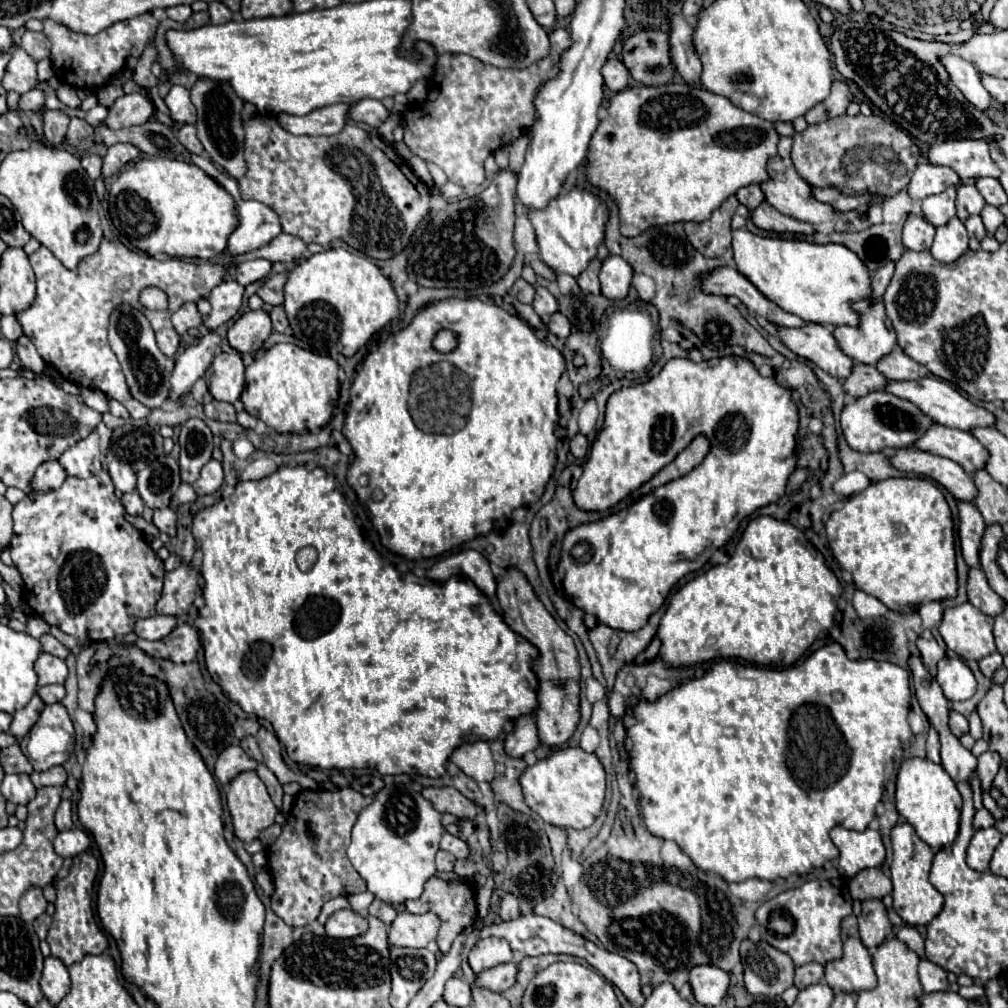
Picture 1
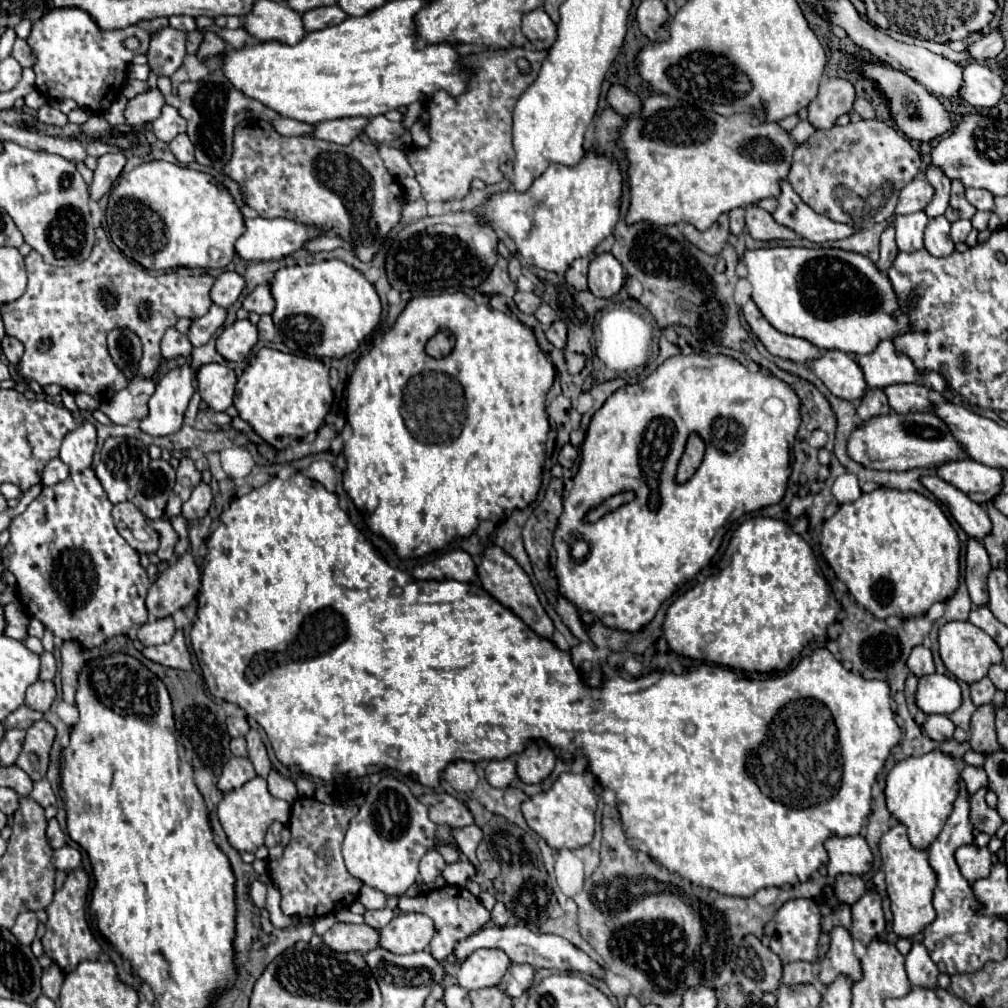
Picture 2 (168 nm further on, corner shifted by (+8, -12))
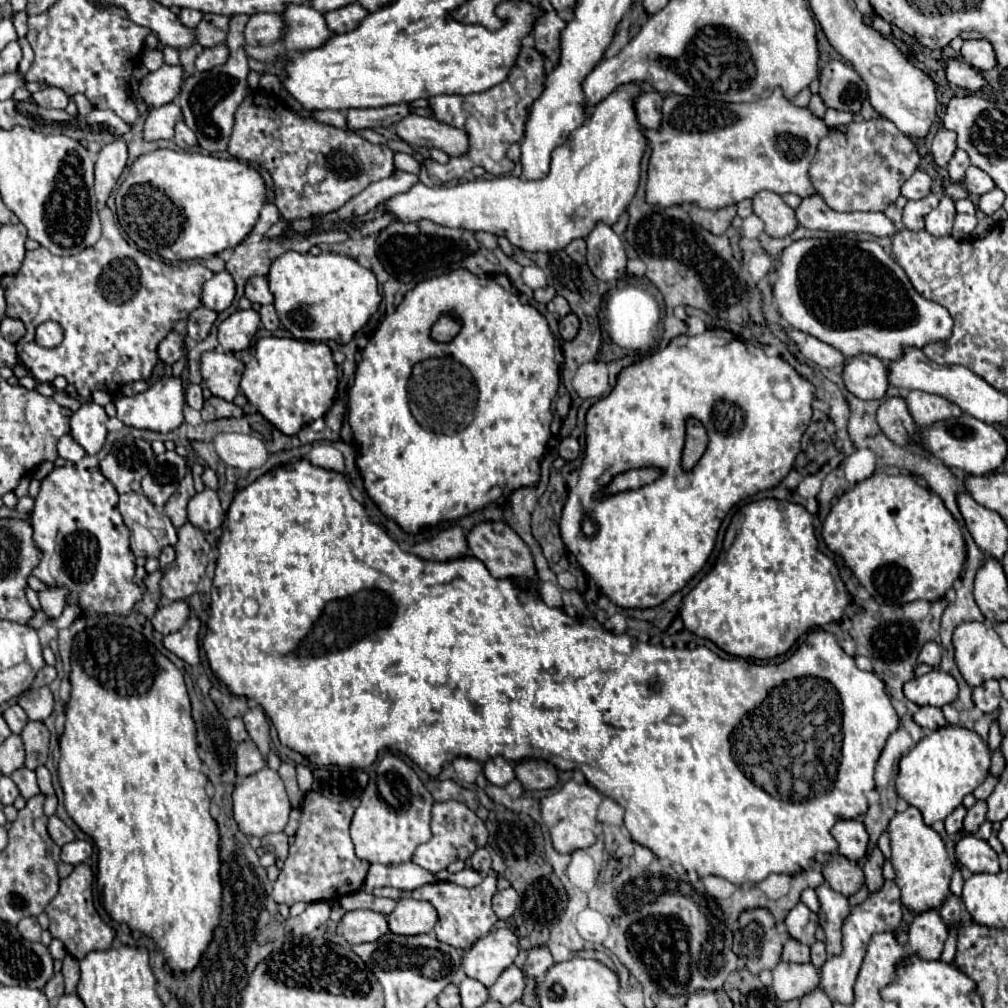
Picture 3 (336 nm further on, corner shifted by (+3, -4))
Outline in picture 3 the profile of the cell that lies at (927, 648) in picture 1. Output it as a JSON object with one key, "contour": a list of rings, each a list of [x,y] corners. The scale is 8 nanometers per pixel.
{"contour":[[[935,641],[925,643],[921,653],[919,653],[919,663],[927,663],[927,665],[933,665],[933,667],[939,667],[939,663],[941,663],[941,647]]]}

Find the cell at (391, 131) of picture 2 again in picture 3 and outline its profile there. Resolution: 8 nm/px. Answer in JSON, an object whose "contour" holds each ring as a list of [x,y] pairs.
{"contour":[[[411,113],[395,125],[395,133],[409,145],[435,147],[449,157],[461,157],[469,151],[469,137],[463,129],[449,127],[433,117],[419,117]]]}

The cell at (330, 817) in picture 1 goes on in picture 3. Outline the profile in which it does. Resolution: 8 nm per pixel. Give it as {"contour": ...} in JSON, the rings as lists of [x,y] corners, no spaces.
{"contour":[[[313,791],[305,793],[301,803],[303,817],[295,833],[295,843],[289,847],[289,857],[273,885],[273,899],[279,905],[291,907],[297,901],[333,901],[363,887],[369,863],[355,855],[349,837],[349,823],[357,805],[359,799],[337,803]]]}

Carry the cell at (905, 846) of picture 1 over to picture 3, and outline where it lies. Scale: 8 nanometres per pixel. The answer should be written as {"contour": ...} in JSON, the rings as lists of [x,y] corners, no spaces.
{"contour":[[[909,805],[903,813],[897,813],[889,823],[891,839],[891,863],[895,869],[895,883],[901,889],[903,905],[913,913],[923,913],[925,909],[939,909],[949,893],[949,883],[953,875],[953,861],[947,855],[941,835],[923,823],[923,815],[917,807]]]}

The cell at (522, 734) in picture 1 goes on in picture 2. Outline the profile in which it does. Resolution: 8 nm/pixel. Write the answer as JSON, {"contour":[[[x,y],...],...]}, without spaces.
{"contour":[[[508,757],[508,759],[502,759],[502,761],[490,761],[486,777],[488,777],[488,783],[492,787],[500,787],[500,789],[508,787],[516,779],[514,757]]]}

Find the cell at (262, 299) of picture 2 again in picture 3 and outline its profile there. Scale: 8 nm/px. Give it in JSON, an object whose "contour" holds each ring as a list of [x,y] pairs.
{"contour":[[[251,277],[245,283],[245,297],[251,303],[259,303],[259,305],[269,305],[273,303],[273,295],[269,291],[269,283],[267,277]]]}

